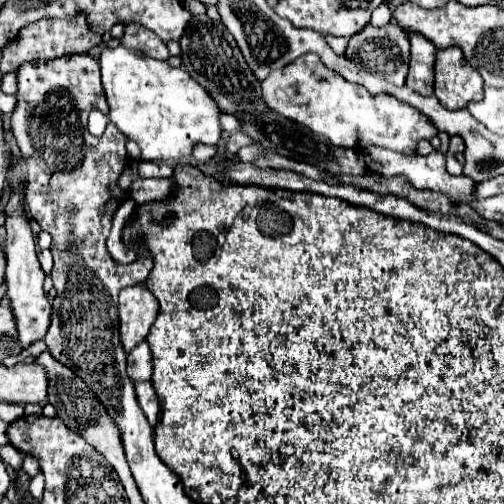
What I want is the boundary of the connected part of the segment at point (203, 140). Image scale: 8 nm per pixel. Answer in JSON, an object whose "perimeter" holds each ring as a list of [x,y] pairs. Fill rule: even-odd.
{"perimeter":[[[125,46],[105,48],[99,64],[111,106],[109,120],[139,144],[143,160],[181,160],[193,154],[195,144],[217,144],[221,140],[221,108],[185,68],[171,68],[163,60],[153,60]]]}

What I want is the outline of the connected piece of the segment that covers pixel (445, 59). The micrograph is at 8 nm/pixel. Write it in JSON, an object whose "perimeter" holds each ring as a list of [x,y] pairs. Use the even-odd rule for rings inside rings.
{"perimeter":[[[457,46],[437,52],[435,96],[449,110],[461,110],[471,100],[483,98],[483,78],[465,62]]]}

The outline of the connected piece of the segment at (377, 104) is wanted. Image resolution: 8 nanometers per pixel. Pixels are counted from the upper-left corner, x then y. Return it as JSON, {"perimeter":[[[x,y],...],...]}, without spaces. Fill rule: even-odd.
{"perimeter":[[[305,54],[281,70],[273,70],[263,84],[263,102],[269,110],[307,126],[315,134],[327,136],[335,146],[367,150],[371,146],[391,148],[413,154],[421,138],[431,138],[437,128],[413,106],[399,102],[389,94],[369,94],[363,86],[347,82],[341,74],[329,70],[317,54]]]}

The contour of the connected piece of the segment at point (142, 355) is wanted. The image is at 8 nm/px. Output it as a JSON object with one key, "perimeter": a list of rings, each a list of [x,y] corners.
{"perimeter":[[[147,340],[137,344],[129,354],[127,354],[127,374],[133,382],[149,380],[153,374],[153,358]]]}

